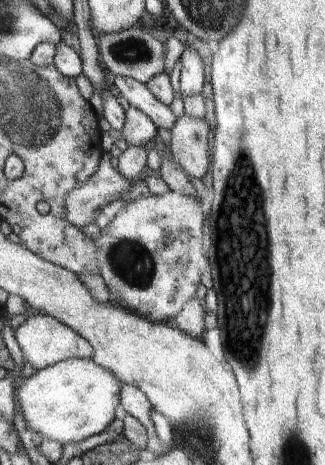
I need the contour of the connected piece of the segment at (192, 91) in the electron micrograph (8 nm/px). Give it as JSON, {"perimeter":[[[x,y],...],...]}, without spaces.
{"perimeter":[[[185,45],[179,60],[182,64],[180,73],[182,97],[200,95],[204,86],[204,65],[200,54]]]}

